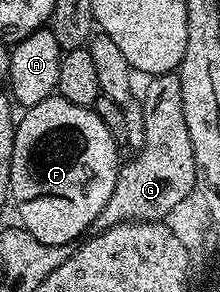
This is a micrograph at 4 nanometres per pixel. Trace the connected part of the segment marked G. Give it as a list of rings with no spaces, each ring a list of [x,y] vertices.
[[[180,73],[155,74],[148,79],[143,94],[144,129],[146,140],[141,150],[132,155],[129,163],[120,167],[115,192],[111,192],[111,200],[99,212],[95,226],[98,231],[107,230],[120,222],[152,222],[164,219],[171,208],[191,193],[198,180],[195,152],[191,148],[191,132],[187,132],[187,120],[183,116],[183,88]]]

